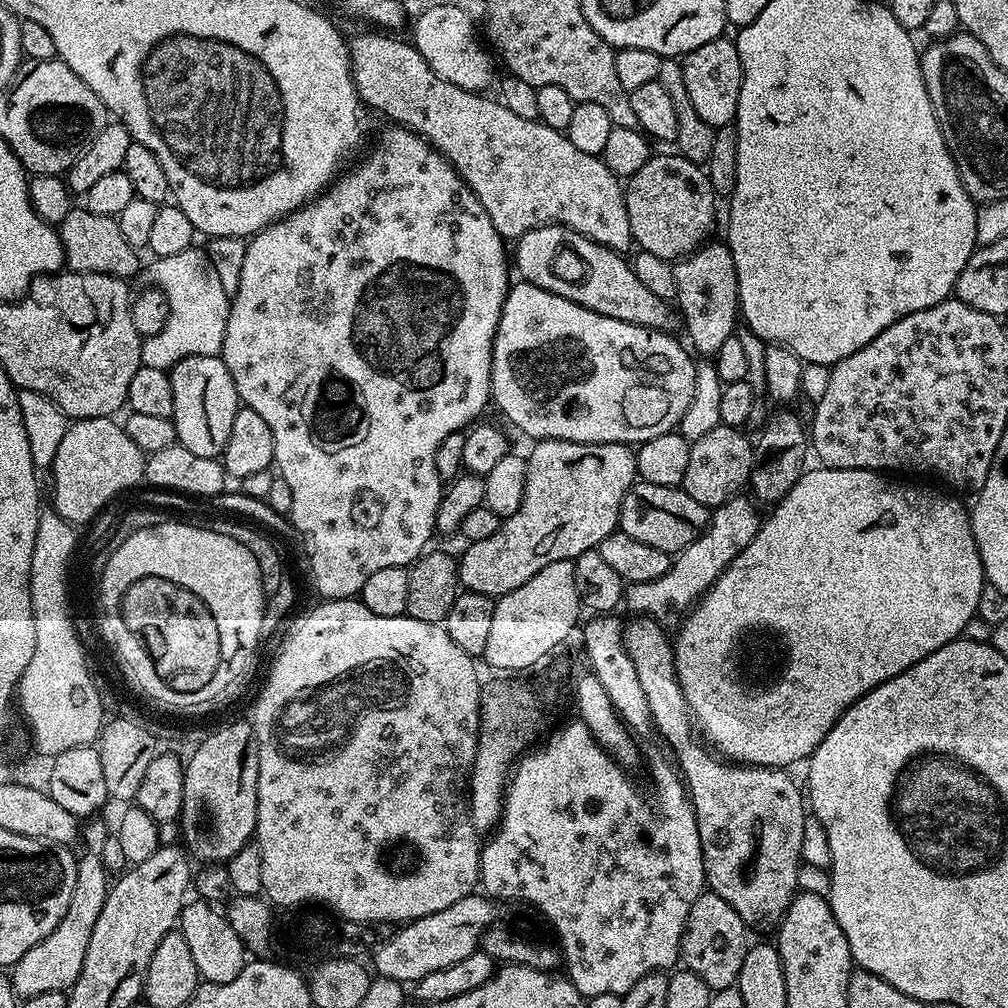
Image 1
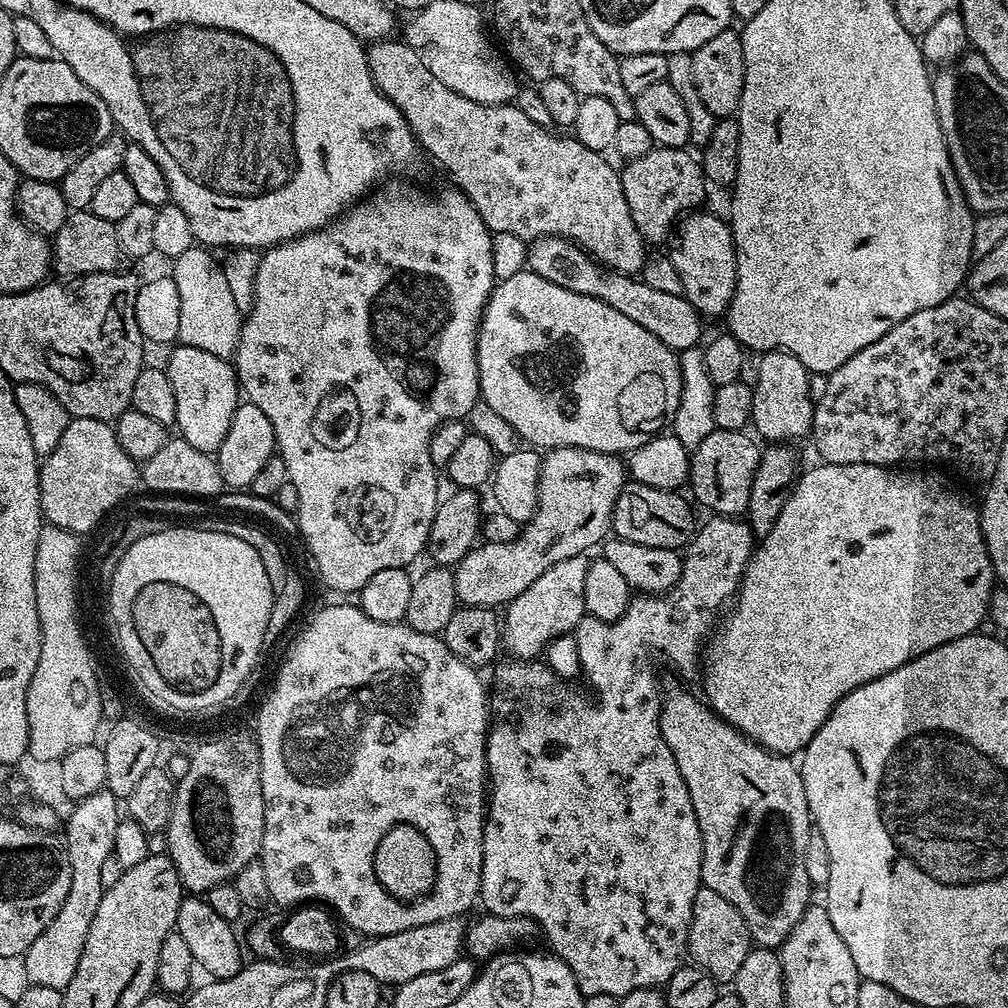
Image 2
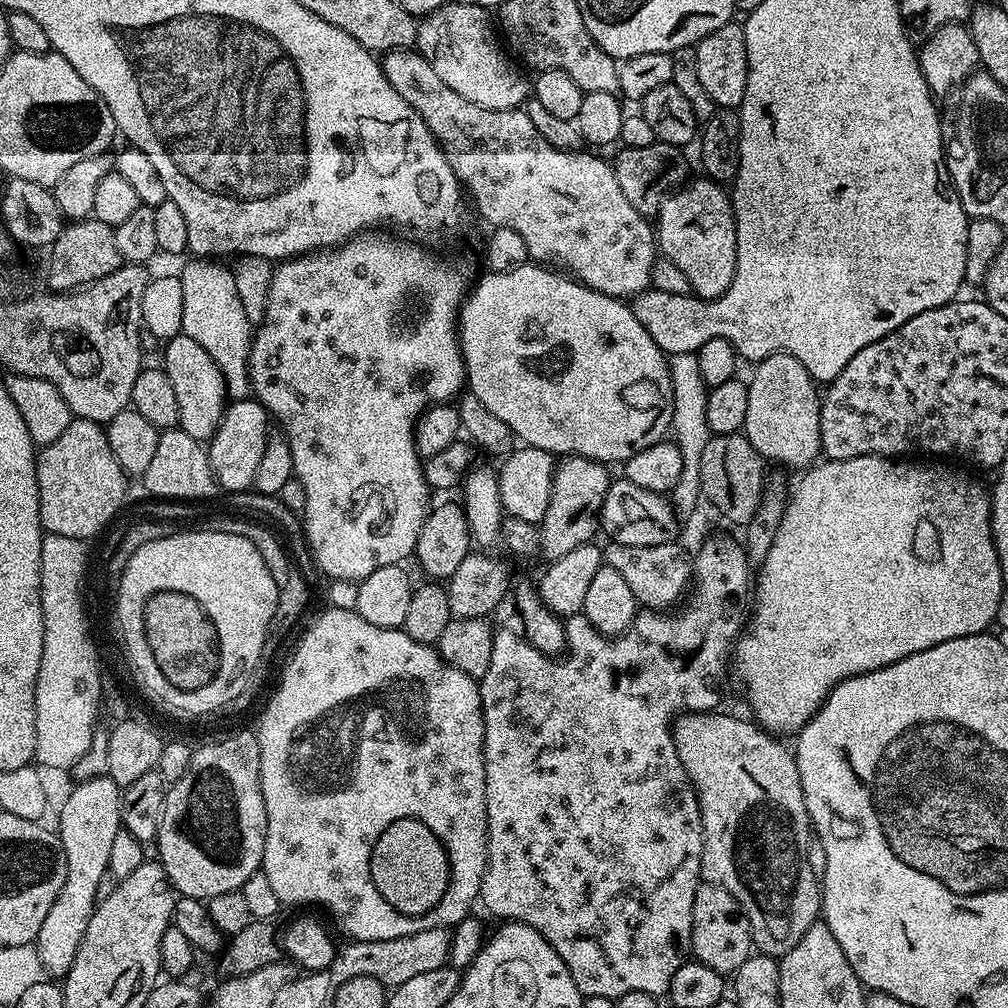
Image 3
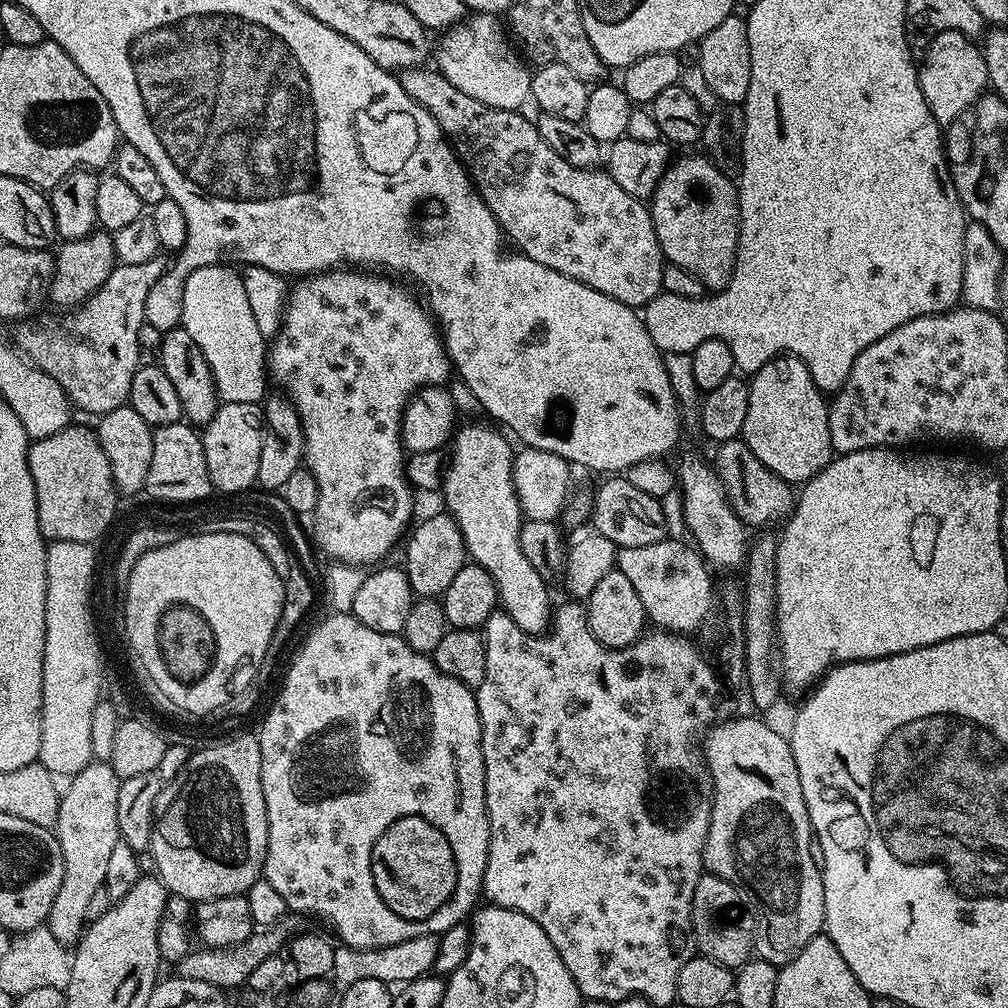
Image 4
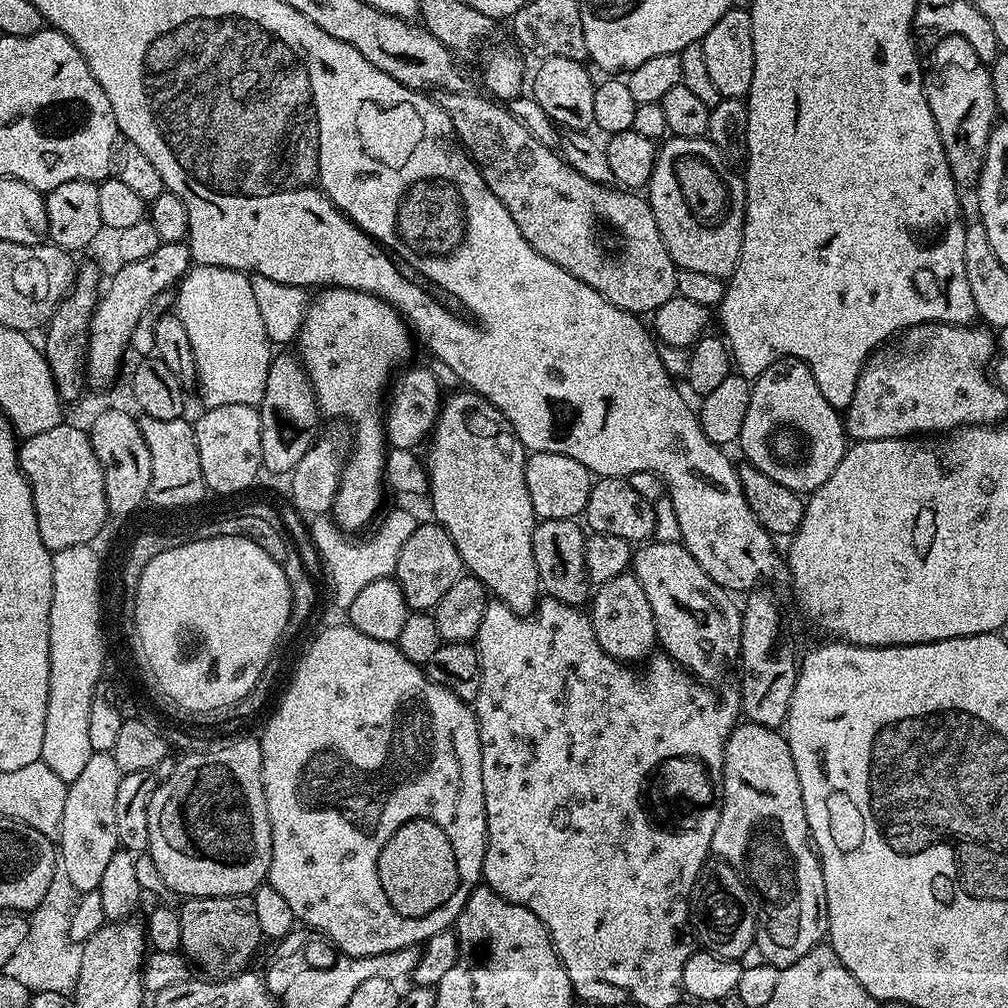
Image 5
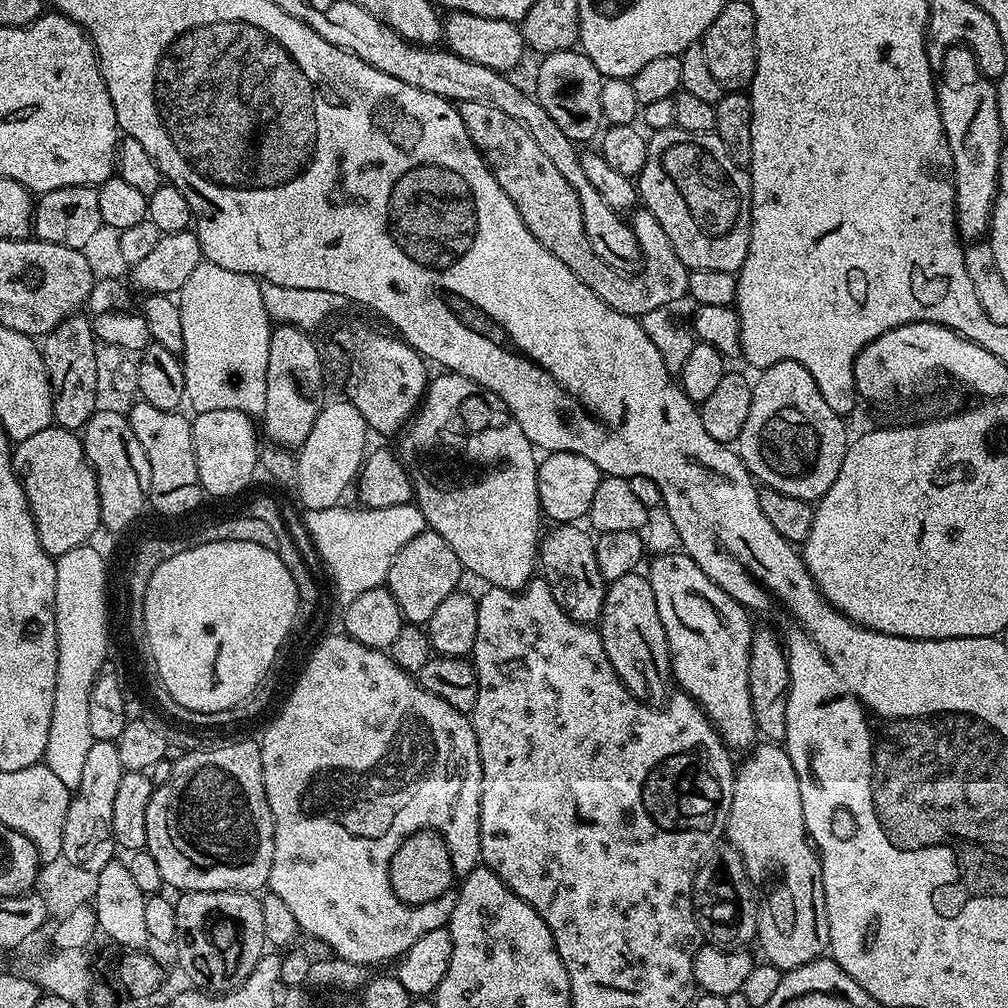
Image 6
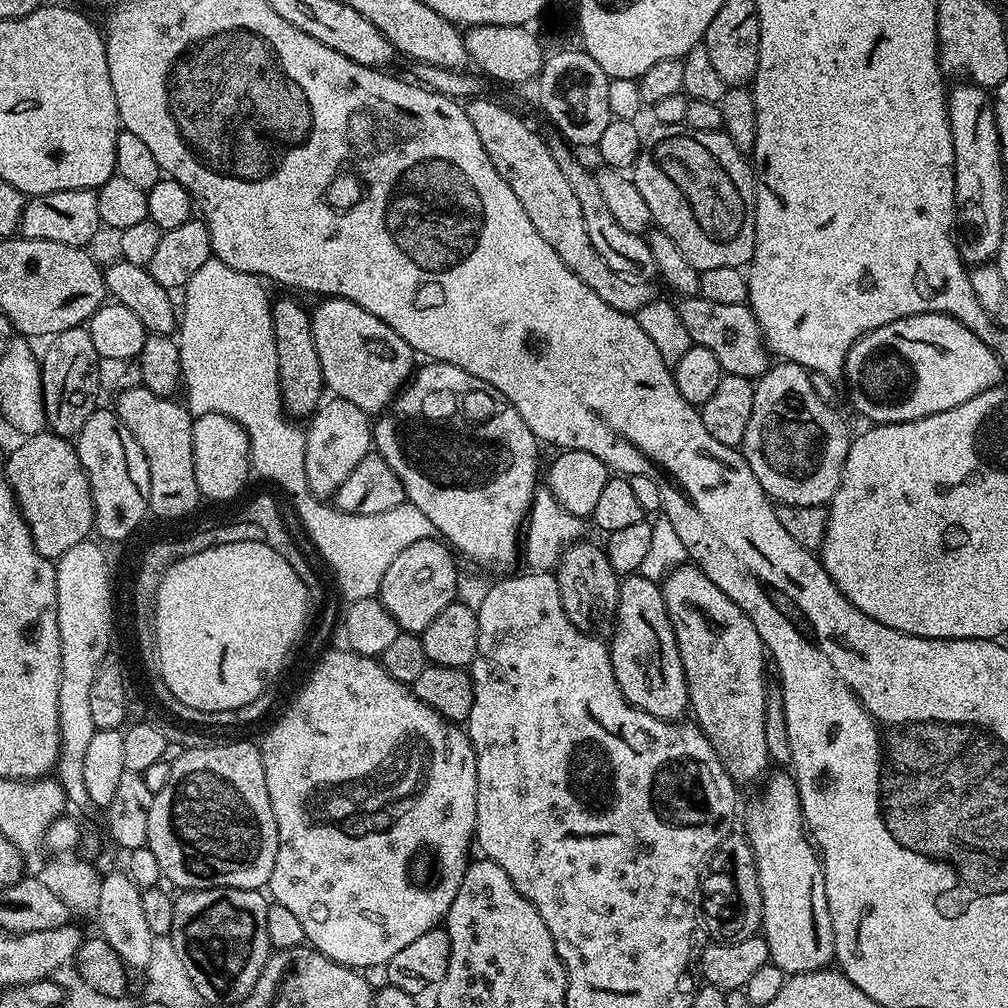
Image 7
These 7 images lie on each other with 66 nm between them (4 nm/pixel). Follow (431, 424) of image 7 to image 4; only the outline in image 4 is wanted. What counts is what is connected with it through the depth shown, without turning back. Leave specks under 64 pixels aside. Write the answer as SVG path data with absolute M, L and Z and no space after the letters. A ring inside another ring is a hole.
M461 423L455 429L450 440L452 457L447 457L444 470L443 507L462 530L471 563L482 566L494 578L499 607L518 630L542 636L551 625L554 611L554 603L548 597L550 584L522 554L520 525L525 518L514 490L514 448L508 445L509 437L499 427L488 424Z

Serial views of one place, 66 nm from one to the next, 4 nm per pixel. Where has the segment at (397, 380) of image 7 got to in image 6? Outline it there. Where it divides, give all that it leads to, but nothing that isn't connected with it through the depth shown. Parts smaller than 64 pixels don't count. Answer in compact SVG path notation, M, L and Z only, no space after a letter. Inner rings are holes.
M340 324L332 332L332 344L344 359L343 395L358 406L358 414L366 418L373 433L395 437L416 415L424 391L428 389L430 371L420 353L399 335L391 335L375 332L368 324Z

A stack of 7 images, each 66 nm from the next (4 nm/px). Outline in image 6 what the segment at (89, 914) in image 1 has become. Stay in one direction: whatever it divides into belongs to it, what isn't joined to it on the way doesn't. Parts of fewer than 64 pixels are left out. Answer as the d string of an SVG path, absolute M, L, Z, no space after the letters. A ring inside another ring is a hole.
M93 740L86 753L82 770L82 782L74 789L62 830L63 855L78 866L98 873L117 855L118 845L112 836L114 822L114 797L118 795L118 782L122 782L125 771L122 758L118 758L118 746L114 740Z

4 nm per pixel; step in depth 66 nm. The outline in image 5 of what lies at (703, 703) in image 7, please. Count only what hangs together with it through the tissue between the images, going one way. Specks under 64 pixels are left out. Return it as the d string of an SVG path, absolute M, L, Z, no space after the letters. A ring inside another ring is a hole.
M644 542L632 553L630 565L632 575L638 578L642 591L646 593L646 599L650 602L650 610L654 614L654 626L656 627L656 638L663 655L668 656L675 664L680 665L685 672L696 677L697 680L713 682L719 676L728 672L728 667L735 665L740 659L740 643L742 642L742 622L740 621L741 609L738 607L731 595L718 586L694 562L690 550L684 548L683 543Z

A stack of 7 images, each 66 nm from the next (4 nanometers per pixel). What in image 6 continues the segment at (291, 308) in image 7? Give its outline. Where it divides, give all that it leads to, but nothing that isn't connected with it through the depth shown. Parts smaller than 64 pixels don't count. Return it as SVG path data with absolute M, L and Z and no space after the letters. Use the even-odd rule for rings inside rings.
M276 324L270 338L270 358L266 360L266 410L262 417L262 432L272 439L271 443L285 450L299 450L310 438L310 430L314 430L314 422L318 418L324 396L324 364L320 361L320 352L311 340L309 333L293 324Z

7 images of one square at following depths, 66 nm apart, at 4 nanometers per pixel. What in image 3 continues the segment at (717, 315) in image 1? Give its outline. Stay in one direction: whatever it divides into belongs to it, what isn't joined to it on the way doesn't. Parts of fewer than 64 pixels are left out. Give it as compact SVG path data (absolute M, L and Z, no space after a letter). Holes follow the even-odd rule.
M707 178L699 179L689 179L665 196L664 201L660 203L659 212L654 217L654 235L658 245L659 255L665 260L674 262L674 266L678 266L678 270L682 270L682 274L686 274L686 282L690 282L692 292L701 300L717 300L719 296L726 294L726 290L730 290L730 282L734 282L734 270L736 269L736 215L732 212L732 202L729 193L725 189L723 192L720 189L723 187L717 181Z

